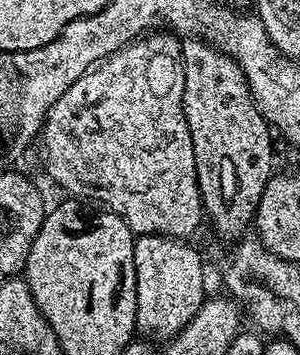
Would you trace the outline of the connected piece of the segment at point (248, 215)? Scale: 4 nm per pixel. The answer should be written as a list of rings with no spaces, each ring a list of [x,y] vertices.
[[[186,37],[181,44],[181,55],[183,56],[183,112],[185,113],[185,119],[187,120],[187,128],[191,132],[191,144],[195,148],[195,172],[197,173],[197,187],[201,193],[201,205],[204,213],[213,221],[213,230],[221,238],[233,238],[237,240],[246,233],[245,230],[254,225],[257,217],[257,209],[259,208],[259,200],[263,196],[263,188],[267,188],[270,178],[275,173],[275,167],[273,167],[273,138],[271,133],[271,127],[268,122],[265,121],[265,117],[257,111],[257,106],[253,103],[253,97],[249,91],[249,85],[247,80],[243,76],[243,72],[235,64],[235,60],[231,60],[225,54],[222,54],[216,46],[202,42],[199,38]]]

